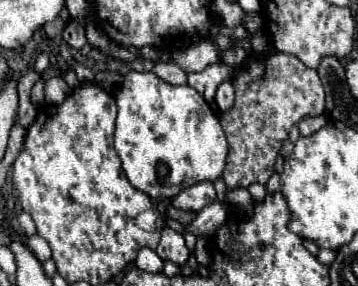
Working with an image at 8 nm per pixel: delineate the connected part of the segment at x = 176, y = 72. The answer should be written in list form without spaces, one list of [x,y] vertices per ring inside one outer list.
[[[156,62],[152,72],[166,80],[168,84],[186,84],[186,74],[172,62]]]

